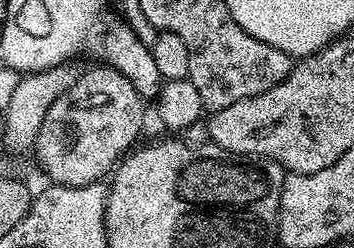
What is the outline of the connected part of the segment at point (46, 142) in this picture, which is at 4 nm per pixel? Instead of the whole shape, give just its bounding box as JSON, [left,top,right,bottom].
[34,66,145,188]

